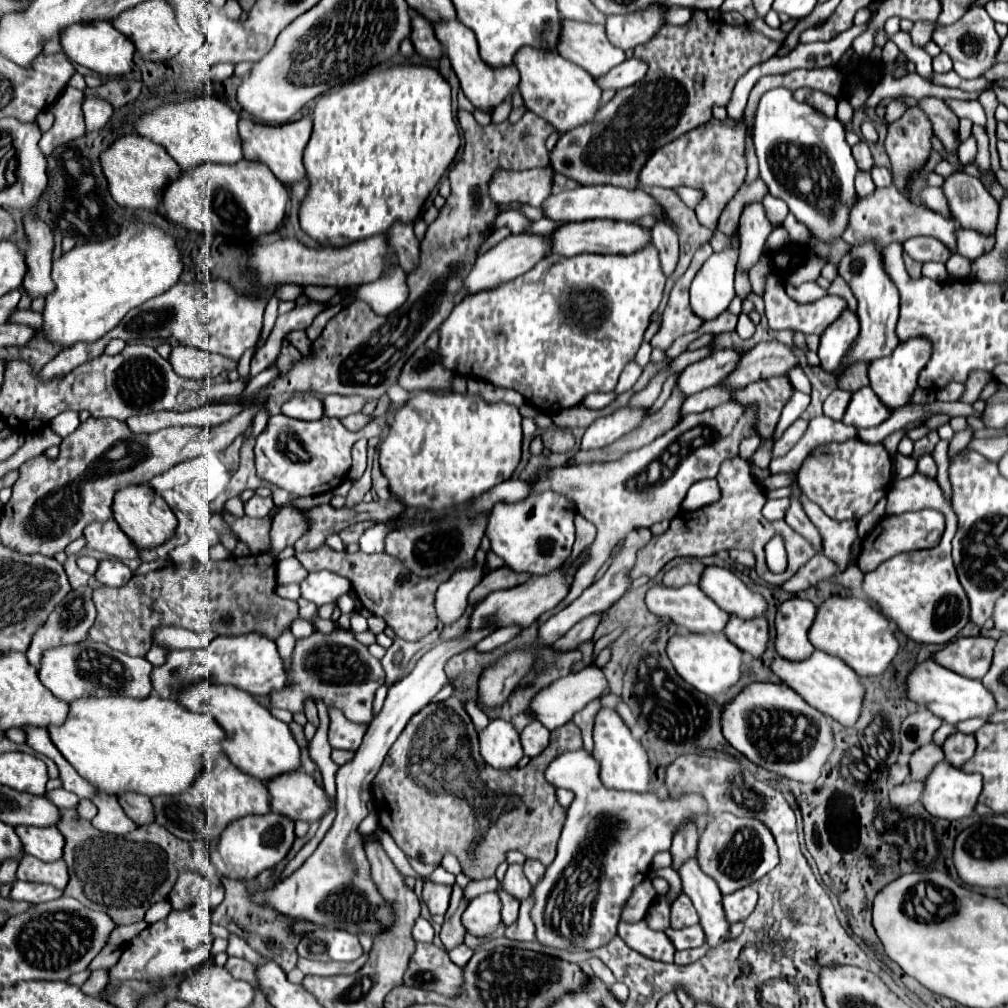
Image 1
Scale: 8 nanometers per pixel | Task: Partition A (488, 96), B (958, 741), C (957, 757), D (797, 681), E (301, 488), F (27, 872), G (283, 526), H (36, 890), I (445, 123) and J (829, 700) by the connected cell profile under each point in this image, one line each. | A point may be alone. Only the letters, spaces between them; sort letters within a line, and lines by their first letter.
A
B C
D J
E
F
G
H
I

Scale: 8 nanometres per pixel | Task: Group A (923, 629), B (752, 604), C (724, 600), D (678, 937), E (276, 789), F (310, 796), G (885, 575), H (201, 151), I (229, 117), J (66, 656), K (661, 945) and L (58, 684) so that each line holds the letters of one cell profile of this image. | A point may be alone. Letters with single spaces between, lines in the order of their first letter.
A G
B C
D
E F
H I
J L
K

